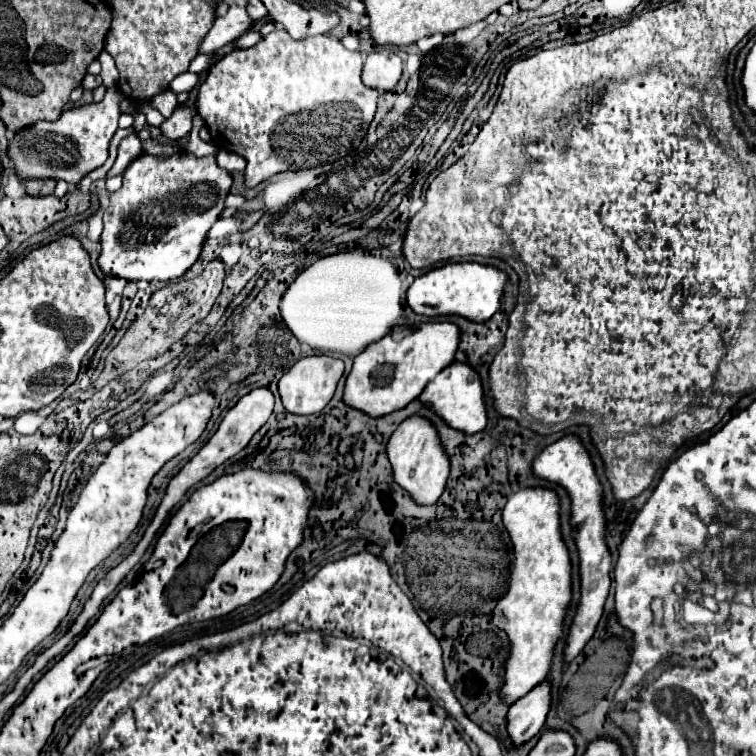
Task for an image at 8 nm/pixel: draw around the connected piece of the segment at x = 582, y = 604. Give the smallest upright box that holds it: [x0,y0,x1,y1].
[531,435,611,661]

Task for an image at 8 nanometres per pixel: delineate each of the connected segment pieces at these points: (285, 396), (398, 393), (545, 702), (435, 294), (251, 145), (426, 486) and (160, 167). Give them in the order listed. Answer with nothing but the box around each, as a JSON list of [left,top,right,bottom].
[[279,355,343,415],[343,321,459,419],[507,681,549,747],[407,263,507,323],[195,29,379,187],[385,417,449,505],[97,151,231,283]]

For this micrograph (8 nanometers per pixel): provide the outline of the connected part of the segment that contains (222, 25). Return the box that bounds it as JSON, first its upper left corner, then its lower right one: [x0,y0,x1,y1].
[199,7,255,53]

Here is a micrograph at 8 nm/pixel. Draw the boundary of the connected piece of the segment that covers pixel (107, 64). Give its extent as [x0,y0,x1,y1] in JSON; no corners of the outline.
[99,51,117,87]

